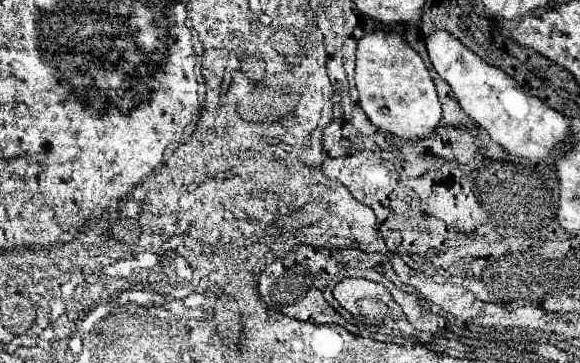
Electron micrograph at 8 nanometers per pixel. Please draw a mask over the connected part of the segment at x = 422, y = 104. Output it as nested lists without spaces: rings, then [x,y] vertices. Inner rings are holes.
[[[375,31],[357,45],[359,105],[369,121],[401,139],[427,139],[439,125],[441,103],[423,59],[397,33]]]

